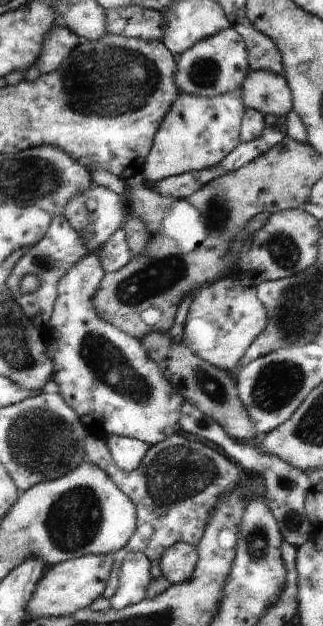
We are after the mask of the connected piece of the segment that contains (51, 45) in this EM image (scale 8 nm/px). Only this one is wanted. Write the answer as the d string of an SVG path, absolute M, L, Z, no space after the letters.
M63 24L54 27L53 31L45 36L41 54L34 62L33 68L41 73L56 72L80 43L80 37L73 30Z

